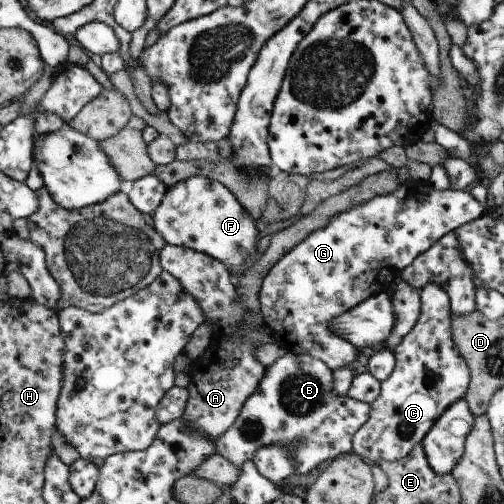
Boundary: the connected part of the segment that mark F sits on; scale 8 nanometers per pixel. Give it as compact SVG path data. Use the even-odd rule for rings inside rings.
M192 176L168 187L162 203L152 216L154 228L166 244L196 250L222 262L234 282L240 280L260 256L256 221L236 196L216 180Z

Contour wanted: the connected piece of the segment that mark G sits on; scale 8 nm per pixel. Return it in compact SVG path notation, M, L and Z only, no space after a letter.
M409 180L392 194L376 196L334 216L328 226L314 230L304 242L284 254L264 278L258 300L263 323L270 330L269 336L287 353L308 354L323 361L332 371L363 358L363 353L352 342L332 332L332 320L376 294L388 293L396 278L414 262L416 256L429 250L446 234L479 218L485 211L485 204L478 202L469 190L438 191L429 181Z

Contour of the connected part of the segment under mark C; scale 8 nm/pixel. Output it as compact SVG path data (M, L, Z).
M434 284L421 285L421 306L414 328L391 351L395 357L392 375L381 384L380 396L371 404L368 421L354 434L352 449L364 461L398 461L408 457L434 422L456 400L465 398L470 372L452 339L452 313L448 292Z

